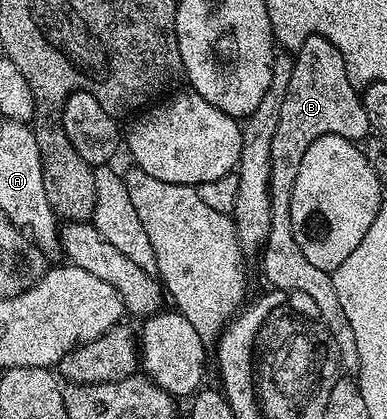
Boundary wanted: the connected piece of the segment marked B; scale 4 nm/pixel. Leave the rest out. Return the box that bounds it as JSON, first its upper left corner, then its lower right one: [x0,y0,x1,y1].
[259,34,371,372]

